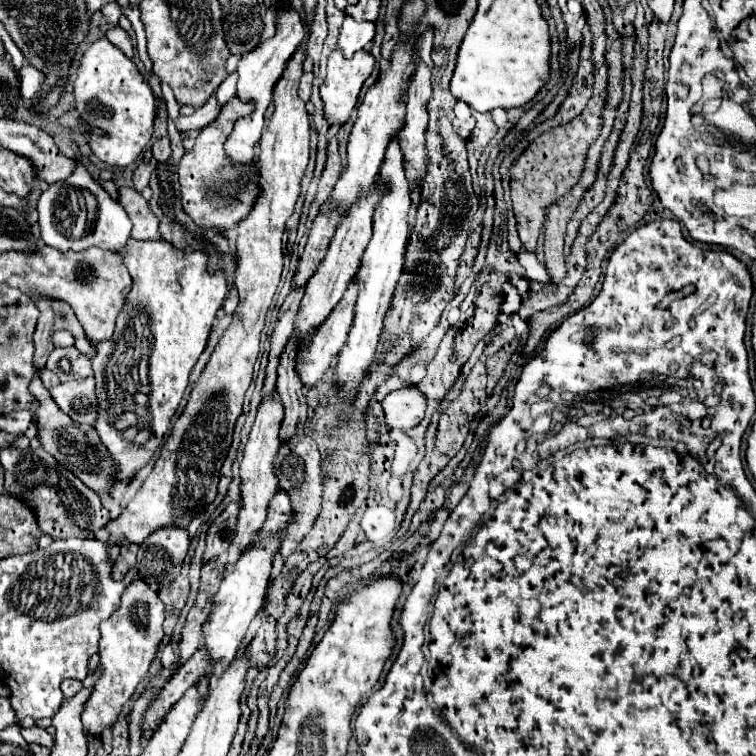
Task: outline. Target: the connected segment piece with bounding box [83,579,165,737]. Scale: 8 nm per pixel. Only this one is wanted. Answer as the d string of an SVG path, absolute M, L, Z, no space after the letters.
M135 579L123 591L121 605L117 611L101 623L101 641L99 641L99 667L101 677L91 689L91 697L83 709L83 727L89 737L99 737L105 727L111 727L121 713L121 707L131 699L139 681L147 677L149 665L157 653L159 643L163 641L163 603L157 593L147 587L143 579Z

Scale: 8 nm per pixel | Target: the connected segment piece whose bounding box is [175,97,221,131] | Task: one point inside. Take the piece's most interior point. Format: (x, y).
(204, 115)

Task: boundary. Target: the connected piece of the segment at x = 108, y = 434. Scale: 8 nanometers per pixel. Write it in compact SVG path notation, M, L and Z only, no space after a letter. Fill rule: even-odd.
M129 239L119 251L123 263L133 279L133 291L127 295L127 305L117 317L115 333L111 339L95 345L93 373L95 373L95 393L99 397L99 419L95 429L103 439L103 445L119 465L117 483L129 483L155 455L157 447L167 433L169 419L177 411L177 405L187 387L189 373L197 363L197 357L207 345L207 335L215 321L215 313L221 307L229 287L223 269L209 271L209 257L201 251L181 251L169 241L135 241ZM143 361L147 361L147 377L143 379ZM147 387L150 393L139 393L137 389Z

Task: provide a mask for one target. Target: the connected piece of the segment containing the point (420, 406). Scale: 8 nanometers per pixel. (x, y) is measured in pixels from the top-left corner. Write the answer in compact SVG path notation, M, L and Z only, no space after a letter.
M405 387L391 391L383 399L385 425L389 429L411 429L417 427L425 415L425 397L417 387Z

